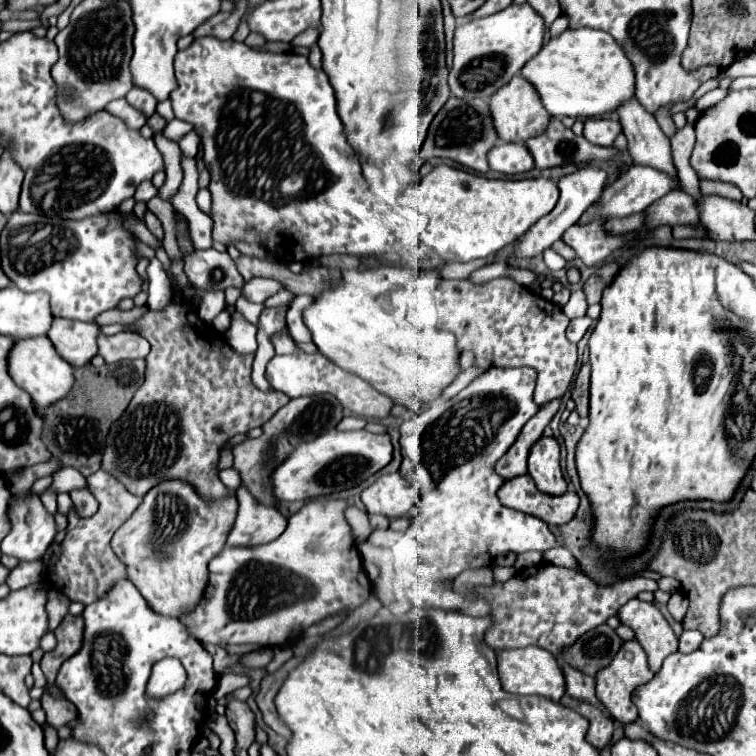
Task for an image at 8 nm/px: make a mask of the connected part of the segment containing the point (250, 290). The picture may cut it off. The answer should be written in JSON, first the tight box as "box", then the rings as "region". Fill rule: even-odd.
{"box":[243,278,285,304],"region":[[[251,278],[249,282],[245,282],[243,292],[245,292],[247,300],[251,300],[255,304],[263,304],[269,296],[277,294],[283,288],[285,286],[273,278]]]}

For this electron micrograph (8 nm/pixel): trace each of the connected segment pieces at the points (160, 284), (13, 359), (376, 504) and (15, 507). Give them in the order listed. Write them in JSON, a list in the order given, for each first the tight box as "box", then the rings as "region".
[{"box":[147,258,171,310],"region":[[[157,258],[151,260],[147,268],[147,280],[149,280],[149,300],[147,306],[151,310],[165,308],[171,302],[171,290],[169,290],[169,280],[167,274]]]},{"box":[7,336,73,406],"region":[[[47,336],[15,340],[15,348],[11,348],[11,356],[7,360],[7,370],[11,372],[11,378],[15,380],[15,384],[27,390],[27,394],[39,406],[49,406],[65,398],[73,386],[73,366],[67,364],[63,358],[59,358],[59,354],[55,352]]]},{"box":[361,472,417,518],"region":[[[399,472],[383,474],[361,494],[365,510],[369,514],[383,514],[387,518],[405,516],[415,506],[417,498],[417,488]]]},{"box":[1,494,57,560],"region":[[[27,494],[27,496],[11,496],[9,502],[9,522],[11,522],[11,532],[3,538],[1,542],[1,552],[15,556],[19,560],[39,560],[47,548],[51,546],[57,526],[53,516],[43,508],[41,500],[37,494]]]}]

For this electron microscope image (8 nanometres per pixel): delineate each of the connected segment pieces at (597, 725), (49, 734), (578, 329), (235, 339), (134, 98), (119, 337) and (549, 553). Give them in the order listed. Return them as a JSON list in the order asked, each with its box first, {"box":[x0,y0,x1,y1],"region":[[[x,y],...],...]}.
[{"box":[559,696,613,748],"region":[[[563,696],[559,700],[563,706],[569,706],[569,708],[575,708],[579,714],[583,714],[591,726],[589,726],[589,732],[587,732],[587,740],[595,746],[595,748],[603,748],[609,744],[611,736],[613,736],[613,720],[609,716],[605,716],[597,706],[593,706],[591,702],[585,702],[585,700],[575,700],[571,696]]]},{"box":[44,723,59,754],"region":[[[45,723],[44,727],[44,737],[45,737],[45,746],[47,750],[53,754],[55,748],[57,747],[59,738],[58,738],[58,730],[56,727]]]},{"box":[567,316,591,342],"region":[[[581,316],[581,318],[573,318],[569,328],[567,328],[567,338],[569,342],[579,342],[583,338],[583,334],[589,330],[591,326],[591,318],[589,316]]]},{"box":[225,312,257,354],"region":[[[237,312],[237,314],[233,316],[231,330],[227,330],[225,338],[227,338],[227,342],[231,342],[231,346],[233,346],[237,352],[253,354],[253,352],[257,350],[255,334],[257,334],[257,328],[255,328],[253,324],[249,324],[249,322]]]},{"box":[127,88,157,118],"region":[[[133,88],[133,90],[127,94],[127,102],[129,102],[133,108],[141,110],[141,112],[145,114],[145,118],[151,118],[153,112],[155,112],[155,106],[157,106],[155,96],[149,94],[149,92],[143,90],[143,88]]]},{"box":[99,332,149,364],"region":[[[121,332],[113,336],[99,334],[99,356],[107,364],[119,360],[135,360],[145,358],[149,354],[149,342],[133,332]]]},{"box":[543,546,577,568],"region":[[[561,546],[545,550],[543,552],[543,562],[563,566],[563,568],[577,568],[577,560],[573,558],[573,554],[567,548],[561,548]]]}]

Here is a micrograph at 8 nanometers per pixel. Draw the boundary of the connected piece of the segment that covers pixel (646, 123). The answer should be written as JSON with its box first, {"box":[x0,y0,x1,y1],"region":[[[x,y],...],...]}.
{"box":[617,98,675,178],"region":[[[637,98],[627,100],[627,104],[617,108],[623,134],[629,142],[629,152],[635,164],[647,164],[675,178],[675,166],[671,160],[669,138],[659,128],[653,114],[649,114]]]}

